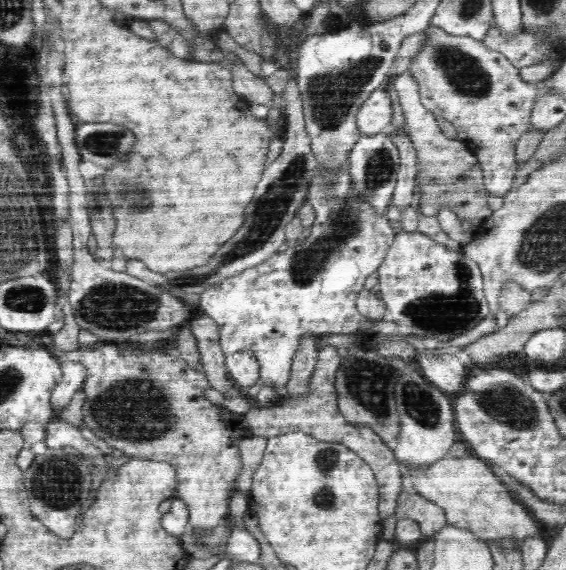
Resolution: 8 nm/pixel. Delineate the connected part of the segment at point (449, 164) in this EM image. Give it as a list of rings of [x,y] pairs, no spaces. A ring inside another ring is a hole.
[[[407,71],[394,79],[394,87],[399,96],[399,102],[405,118],[404,129],[406,134],[411,138],[413,147],[417,154],[417,164],[419,164],[419,171],[414,181],[414,187],[422,187],[427,183],[455,183],[455,181],[462,180],[463,175],[478,165],[477,156],[469,151],[465,142],[446,137],[433,113],[427,110],[421,102],[419,94],[419,84],[416,83],[415,78],[411,72]]]

